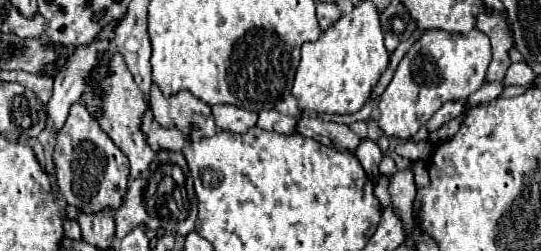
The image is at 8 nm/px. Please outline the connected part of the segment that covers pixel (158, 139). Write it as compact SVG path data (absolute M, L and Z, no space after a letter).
M149 111L143 115L141 129L147 133L147 143L155 151L183 151L183 147L189 143L189 137L177 127L165 129L155 119L149 121Z

